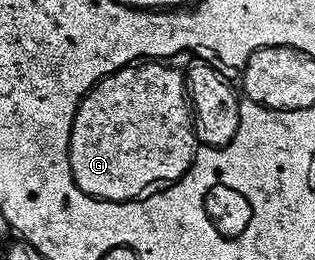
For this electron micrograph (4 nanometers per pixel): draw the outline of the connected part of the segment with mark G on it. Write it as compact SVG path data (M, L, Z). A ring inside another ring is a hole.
M137 61L98 80L85 94L74 113L68 142L72 180L87 195L126 203L145 193L181 179L192 167L198 150L196 129L183 70L164 61Z

